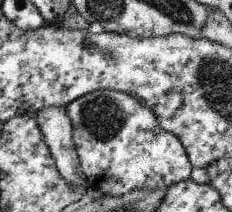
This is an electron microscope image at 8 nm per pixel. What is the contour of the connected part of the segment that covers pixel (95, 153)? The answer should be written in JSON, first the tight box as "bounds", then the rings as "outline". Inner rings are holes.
{"bounds":[67,89,191,196],"outline":[[[101,89],[85,94],[67,105],[73,124],[73,140],[85,174],[86,188],[97,188],[104,195],[123,196],[130,190],[163,190],[190,178],[191,168],[181,141],[159,123],[152,111],[136,96]]]}

